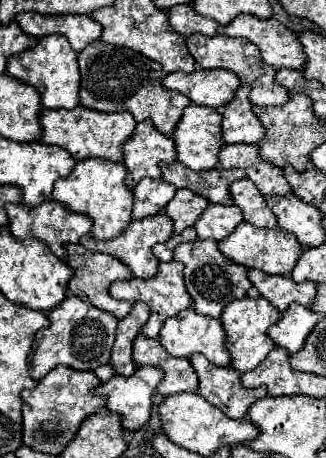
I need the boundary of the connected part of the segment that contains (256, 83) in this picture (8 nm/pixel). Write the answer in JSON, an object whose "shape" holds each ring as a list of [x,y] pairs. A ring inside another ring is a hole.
{"shape":[[[193,33],[187,37],[187,49],[191,57],[197,61],[201,69],[229,69],[233,71],[241,81],[251,85],[249,101],[259,107],[267,105],[281,105],[289,99],[289,91],[281,85],[275,83],[275,69],[265,65],[259,49],[249,41],[249,39],[239,39],[239,37],[227,37],[227,35],[215,35],[215,37],[205,37],[201,33]]]}

